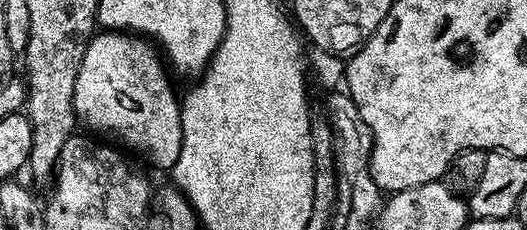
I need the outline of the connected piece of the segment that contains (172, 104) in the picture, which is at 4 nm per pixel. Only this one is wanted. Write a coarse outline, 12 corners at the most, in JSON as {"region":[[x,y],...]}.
{"region":[[100,31],[74,83],[97,138],[171,171],[181,98],[151,40]]}

